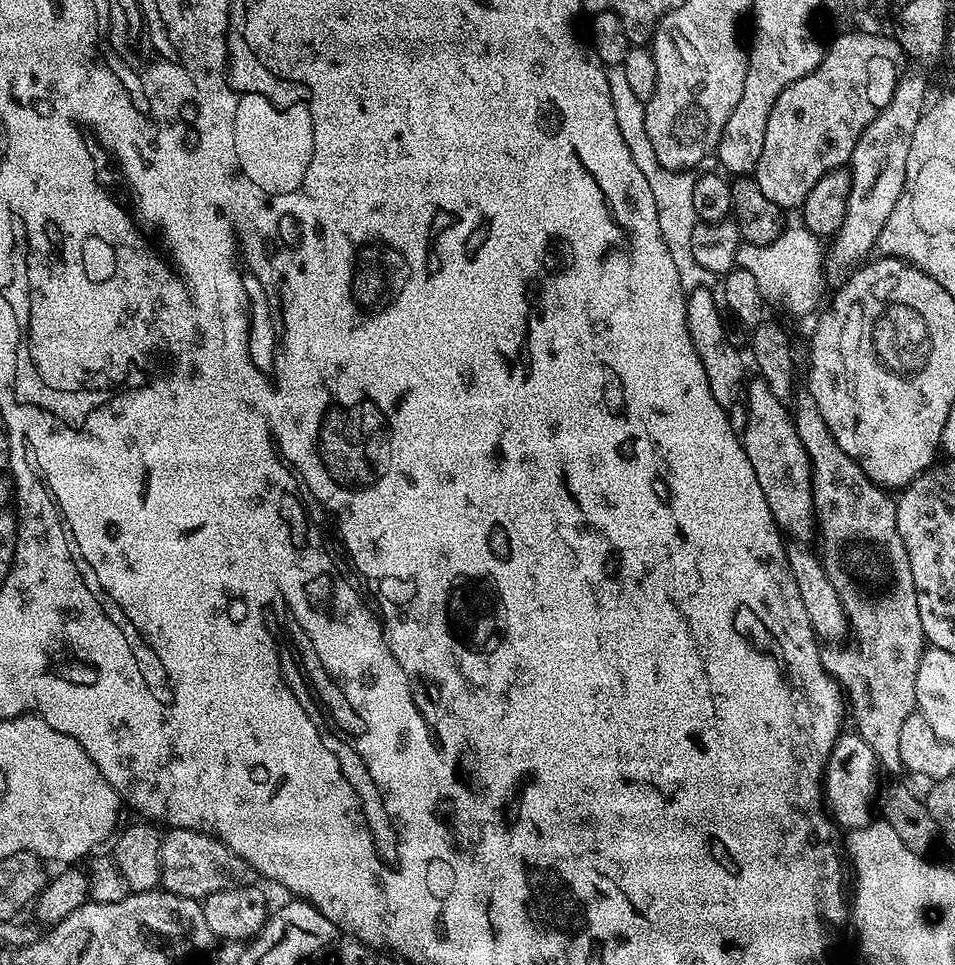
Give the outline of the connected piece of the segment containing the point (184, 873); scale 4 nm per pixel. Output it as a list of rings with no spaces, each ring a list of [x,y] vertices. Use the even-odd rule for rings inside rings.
[[[174,828],[163,833],[160,874],[163,891],[202,902],[218,890],[255,885],[257,880],[258,873],[252,869],[250,862],[236,856],[234,850],[218,838],[185,828]]]

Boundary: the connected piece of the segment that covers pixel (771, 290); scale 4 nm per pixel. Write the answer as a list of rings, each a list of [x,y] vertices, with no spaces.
[[[788,226],[777,240],[770,242],[770,246],[741,243],[736,262],[739,267],[754,274],[765,297],[772,299],[773,296],[774,299],[781,300],[794,315],[804,316],[807,312],[815,313],[825,299],[826,248],[820,244],[823,244],[821,237],[815,236],[809,228]]]

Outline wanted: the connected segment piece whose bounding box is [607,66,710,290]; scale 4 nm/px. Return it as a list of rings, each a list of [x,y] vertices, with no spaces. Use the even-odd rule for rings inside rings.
[[[622,66],[607,69],[610,82],[610,98],[614,102],[614,118],[618,118],[618,130],[622,130],[622,138],[626,146],[630,146],[630,154],[634,154],[634,162],[638,162],[638,170],[646,178],[650,190],[654,193],[654,206],[658,206],[658,230],[662,230],[662,242],[666,242],[666,250],[670,250],[670,258],[674,258],[674,266],[678,266],[678,278],[686,290],[701,287],[709,279],[710,273],[702,270],[698,262],[694,262],[694,226],[698,217],[694,210],[694,182],[696,176],[691,171],[675,172],[658,160],[654,146],[646,134],[646,118],[644,117],[645,101],[634,95],[634,89],[626,79],[626,70]]]

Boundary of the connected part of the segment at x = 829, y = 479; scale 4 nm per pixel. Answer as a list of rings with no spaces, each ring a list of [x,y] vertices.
[[[800,390],[794,396],[794,419],[798,436],[802,438],[802,446],[806,446],[806,454],[808,462],[812,470],[812,506],[816,509],[816,523],[818,525],[818,540],[820,536],[820,548],[818,547],[818,555],[820,561],[824,563],[826,570],[826,578],[830,578],[830,586],[834,586],[835,593],[842,602],[844,613],[848,616],[851,635],[856,635],[856,642],[841,643],[839,646],[828,646],[821,651],[820,661],[822,666],[828,671],[828,675],[832,677],[840,686],[841,693],[846,701],[847,707],[850,709],[850,720],[856,723],[854,728],[855,735],[861,736],[874,750],[879,767],[884,768],[888,772],[900,772],[902,765],[900,755],[898,754],[898,737],[902,730],[902,722],[906,722],[906,718],[910,718],[912,712],[917,711],[916,707],[916,679],[918,678],[918,662],[922,658],[926,641],[924,639],[924,631],[922,630],[922,614],[918,614],[918,594],[914,586],[914,574],[910,574],[910,554],[906,554],[906,546],[902,542],[902,538],[898,534],[898,522],[896,521],[896,500],[893,499],[885,489],[876,484],[864,473],[864,468],[858,466],[858,462],[854,462],[854,458],[850,458],[850,454],[846,454],[846,450],[842,450],[842,446],[838,446],[838,442],[834,438],[834,434],[830,434],[830,426],[826,426],[826,418],[822,418],[822,410],[818,410],[818,402],[814,402],[814,398],[807,390]]]

